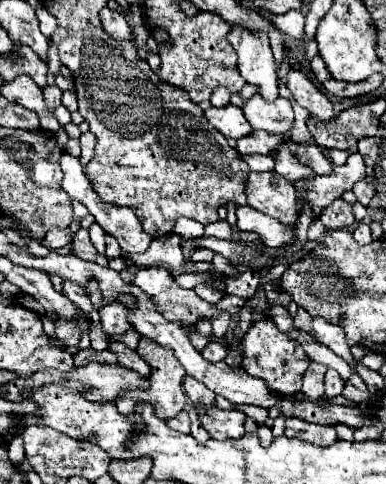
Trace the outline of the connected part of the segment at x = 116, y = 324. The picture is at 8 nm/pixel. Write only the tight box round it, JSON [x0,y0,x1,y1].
[100,302,130,334]

